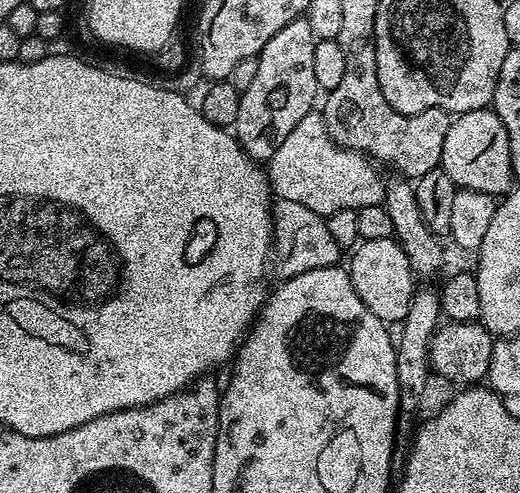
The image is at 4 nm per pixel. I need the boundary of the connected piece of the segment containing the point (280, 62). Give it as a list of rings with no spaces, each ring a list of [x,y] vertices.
[[[301,16],[286,24],[282,32],[270,36],[270,40],[260,50],[256,58],[258,72],[254,75],[250,88],[246,88],[240,95],[238,120],[234,127],[236,141],[247,152],[253,163],[267,164],[274,156],[274,152],[278,152],[282,140],[286,140],[286,136],[290,136],[290,131],[298,125],[298,120],[302,120],[302,116],[313,113],[315,106],[312,105],[316,102],[316,94],[318,95],[318,87],[314,80],[314,48],[317,41],[310,32],[307,17]]]

